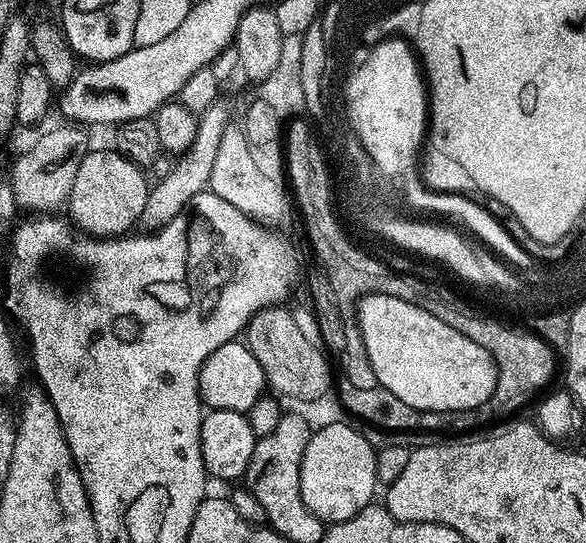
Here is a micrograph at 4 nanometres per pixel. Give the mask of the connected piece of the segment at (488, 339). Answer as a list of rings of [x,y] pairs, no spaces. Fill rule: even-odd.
[[[467,311],[462,315],[462,327],[458,328],[458,333],[470,337],[470,341],[486,348],[496,362],[494,393],[481,405],[481,409],[490,413],[492,421],[504,421],[515,416],[512,415],[515,411],[522,410],[532,398],[535,400],[545,390],[543,387],[551,381],[552,374],[556,371],[556,351],[530,330],[520,327],[512,331],[504,330],[504,327],[496,326],[496,323],[490,323],[488,320],[480,323],[480,313],[473,319],[468,319]]]

